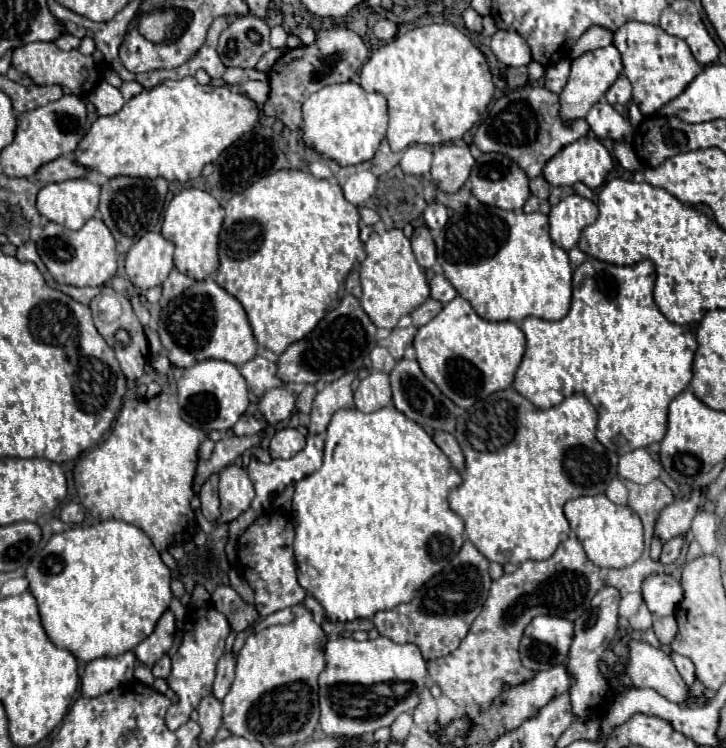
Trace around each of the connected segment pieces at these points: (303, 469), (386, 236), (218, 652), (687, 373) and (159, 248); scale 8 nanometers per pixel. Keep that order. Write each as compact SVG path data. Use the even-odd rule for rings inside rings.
M308 434L304 450L300 450L296 456L284 462L272 460L270 464L264 464L252 456L246 468L250 480L254 482L254 492L256 492L250 508L258 514L262 514L260 508L262 510L270 508L270 494L282 494L290 482L298 482L316 472L322 466L322 452L324 452L324 440L316 434Z
M398 228L386 230L382 234L372 232L370 240L366 242L366 260L360 264L360 280L362 280L360 304L368 318L372 318L372 322L378 328L392 330L402 316L410 314L430 296L426 272L424 268L418 266L410 248L410 240Z
M214 606L208 608L198 608L202 612L196 612L194 616L194 626L184 634L184 640L178 648L178 652L172 656L172 672L166 678L168 686L176 692L178 704L172 704L166 712L166 726L170 730L178 730L182 724L190 720L190 714L196 710L200 704L200 698L212 690L212 682L216 676L216 662L224 654L224 642L230 634L230 622L228 618L218 612ZM208 610L208 612L204 612Z
M588 258L574 270L572 280L572 306L562 320L548 322L530 316L522 322L520 328L526 336L526 352L514 376L514 390L536 408L552 408L572 392L584 394L598 410L598 442L616 454L660 442L666 434L670 402L686 390L692 380L692 358L698 346L696 336L688 328L666 320L654 304L652 290L656 268L650 260L634 266L616 266Z
M144 234L126 252L126 274L130 282L140 290L160 286L174 268L172 254L174 246L162 234Z

